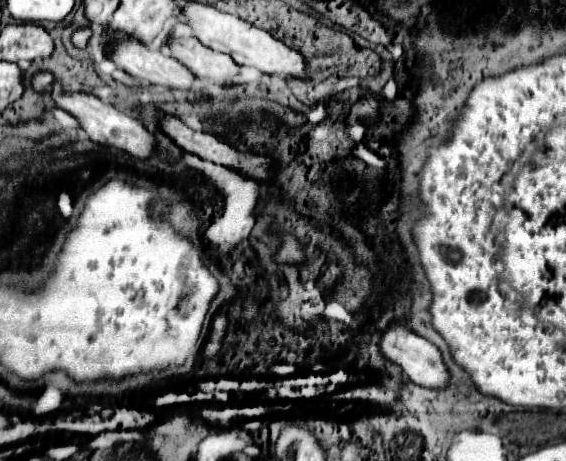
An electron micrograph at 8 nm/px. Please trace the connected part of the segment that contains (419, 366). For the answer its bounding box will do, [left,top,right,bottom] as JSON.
[380,327,450,387]

